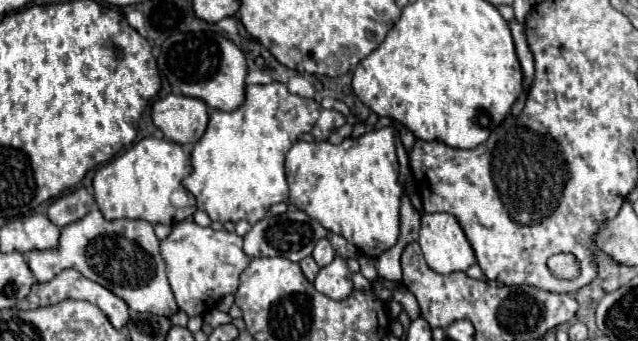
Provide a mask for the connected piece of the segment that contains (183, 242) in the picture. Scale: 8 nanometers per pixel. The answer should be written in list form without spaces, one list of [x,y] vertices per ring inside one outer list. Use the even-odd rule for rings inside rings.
[[[194,221],[176,223],[172,233],[160,243],[160,251],[168,267],[168,279],[176,295],[176,303],[188,313],[188,317],[208,313],[224,295],[236,293],[238,277],[250,263],[242,251],[242,237],[228,231],[200,227]]]

